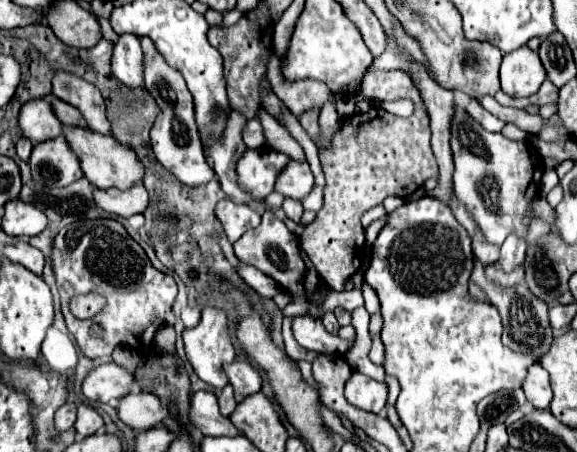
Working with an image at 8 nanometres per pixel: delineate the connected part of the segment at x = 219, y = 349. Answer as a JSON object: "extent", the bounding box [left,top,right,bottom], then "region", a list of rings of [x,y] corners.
{"extent":[183,308,235,390],"region":[[[203,308],[201,322],[195,328],[185,330],[183,332],[183,340],[185,340],[187,358],[189,358],[191,366],[195,368],[197,376],[203,382],[207,382],[207,384],[215,386],[217,390],[221,390],[227,384],[227,374],[223,370],[223,364],[235,360],[235,346],[233,346],[233,340],[229,336],[227,312],[219,310],[219,308]]]}

